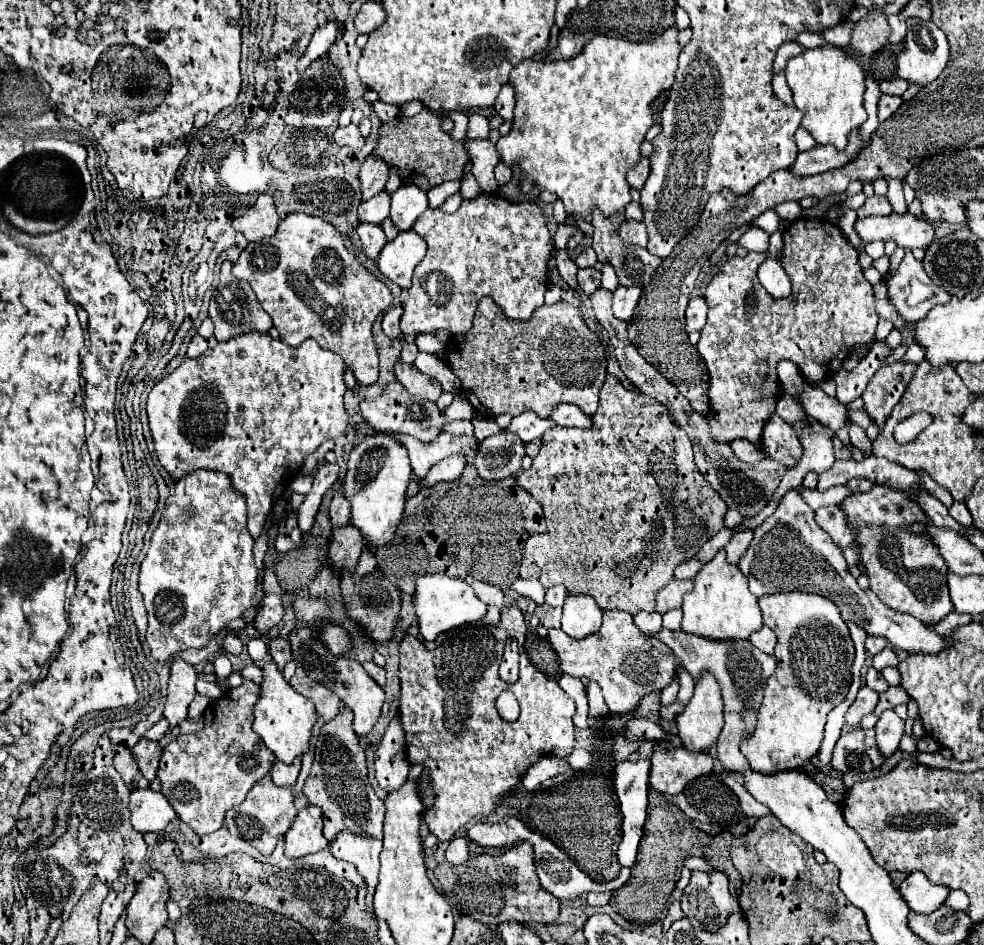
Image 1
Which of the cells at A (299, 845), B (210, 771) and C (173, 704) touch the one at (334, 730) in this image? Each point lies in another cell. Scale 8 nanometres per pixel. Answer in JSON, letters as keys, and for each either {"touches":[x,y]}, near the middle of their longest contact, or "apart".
{"A":{"touches":[322,820]},"B":"apart","C":"apart"}

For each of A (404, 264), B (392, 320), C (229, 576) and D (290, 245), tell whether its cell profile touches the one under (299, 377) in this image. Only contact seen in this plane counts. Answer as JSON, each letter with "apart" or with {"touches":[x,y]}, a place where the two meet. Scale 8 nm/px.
{"A":"apart","B":"apart","C":{"touches":[232,486]},"D":{"touches":[318,344]}}

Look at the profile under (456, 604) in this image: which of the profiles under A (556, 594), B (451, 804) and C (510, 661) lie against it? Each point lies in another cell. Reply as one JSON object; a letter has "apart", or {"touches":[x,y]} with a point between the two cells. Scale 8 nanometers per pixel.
{"A":"apart","B":{"touches":[465,624]},"C":"apart"}

